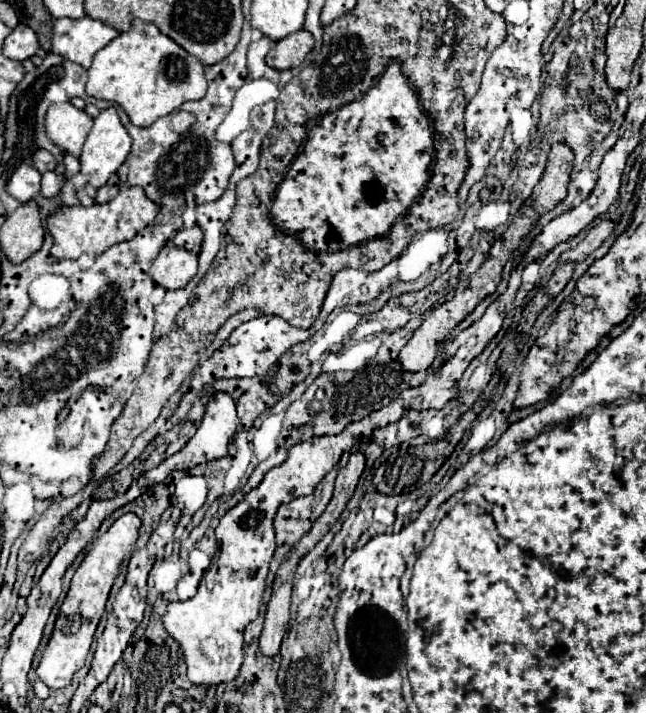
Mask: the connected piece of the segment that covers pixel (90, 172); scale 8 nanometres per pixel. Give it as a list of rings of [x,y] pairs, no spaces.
[[[109,107],[105,111],[101,111],[101,115],[93,123],[91,133],[85,139],[83,153],[79,157],[79,161],[81,161],[81,173],[89,179],[89,185],[93,185],[95,189],[103,187],[107,183],[109,175],[115,173],[125,163],[125,159],[131,153],[131,145],[133,145],[133,139],[129,137],[127,129],[119,121],[119,115],[117,115],[115,107]]]

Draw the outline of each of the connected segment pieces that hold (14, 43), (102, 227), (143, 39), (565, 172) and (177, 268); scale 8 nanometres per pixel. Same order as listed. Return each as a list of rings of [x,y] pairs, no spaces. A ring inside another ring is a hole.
[[[19,23],[13,33],[5,39],[3,45],[3,53],[9,59],[17,59],[17,61],[25,61],[31,59],[39,49],[39,39],[35,35],[35,31],[23,23]]]
[[[123,187],[123,191],[119,191],[115,199],[103,205],[91,205],[91,207],[79,205],[61,209],[57,215],[49,217],[49,233],[55,239],[51,255],[61,259],[79,259],[83,253],[89,257],[97,257],[111,245],[131,241],[137,235],[137,231],[153,223],[159,209],[161,205],[153,203],[141,187]]]
[[[135,21],[131,31],[113,39],[95,55],[85,91],[95,99],[107,99],[121,105],[133,125],[149,127],[183,103],[203,99],[207,93],[205,71],[207,67],[197,57],[163,35],[157,25]]]
[[[555,143],[549,151],[549,159],[547,159],[547,167],[543,171],[543,177],[535,185],[531,199],[521,209],[519,215],[523,215],[525,219],[531,217],[531,221],[535,225],[543,213],[551,211],[559,201],[563,201],[567,195],[567,183],[569,183],[571,169],[573,169],[571,147],[565,143]]]
[[[163,247],[151,265],[151,277],[165,289],[185,287],[197,273],[197,255],[181,247]]]

